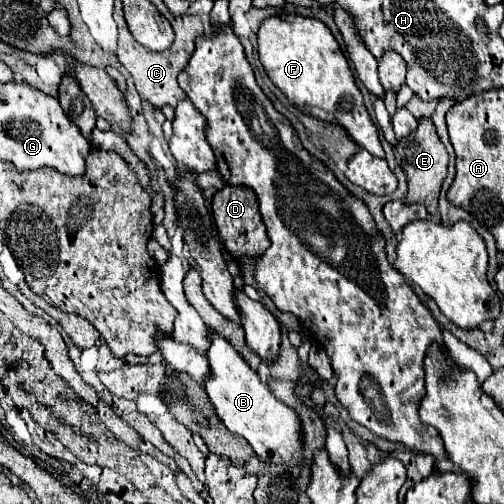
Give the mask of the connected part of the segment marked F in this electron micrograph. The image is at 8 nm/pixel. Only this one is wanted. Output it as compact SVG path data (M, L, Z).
M295 14L269 16L267 20L263 20L257 32L257 42L259 60L267 76L297 110L319 120L335 120L361 148L379 158L385 156L379 142L377 126L367 114L363 96L355 84L347 58L343 56L341 46L331 30L321 20Z

